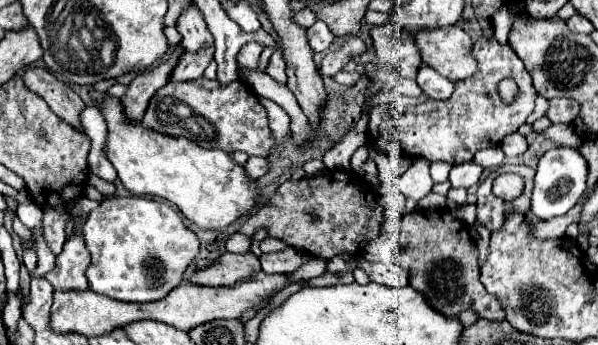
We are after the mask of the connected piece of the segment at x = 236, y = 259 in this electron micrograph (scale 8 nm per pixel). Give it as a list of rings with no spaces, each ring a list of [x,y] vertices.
[[[225,252],[213,264],[209,264],[201,270],[195,270],[189,276],[189,282],[197,284],[197,286],[229,286],[229,284],[233,284],[241,278],[253,276],[257,272],[261,272],[261,264],[253,252],[245,252],[245,254]]]

